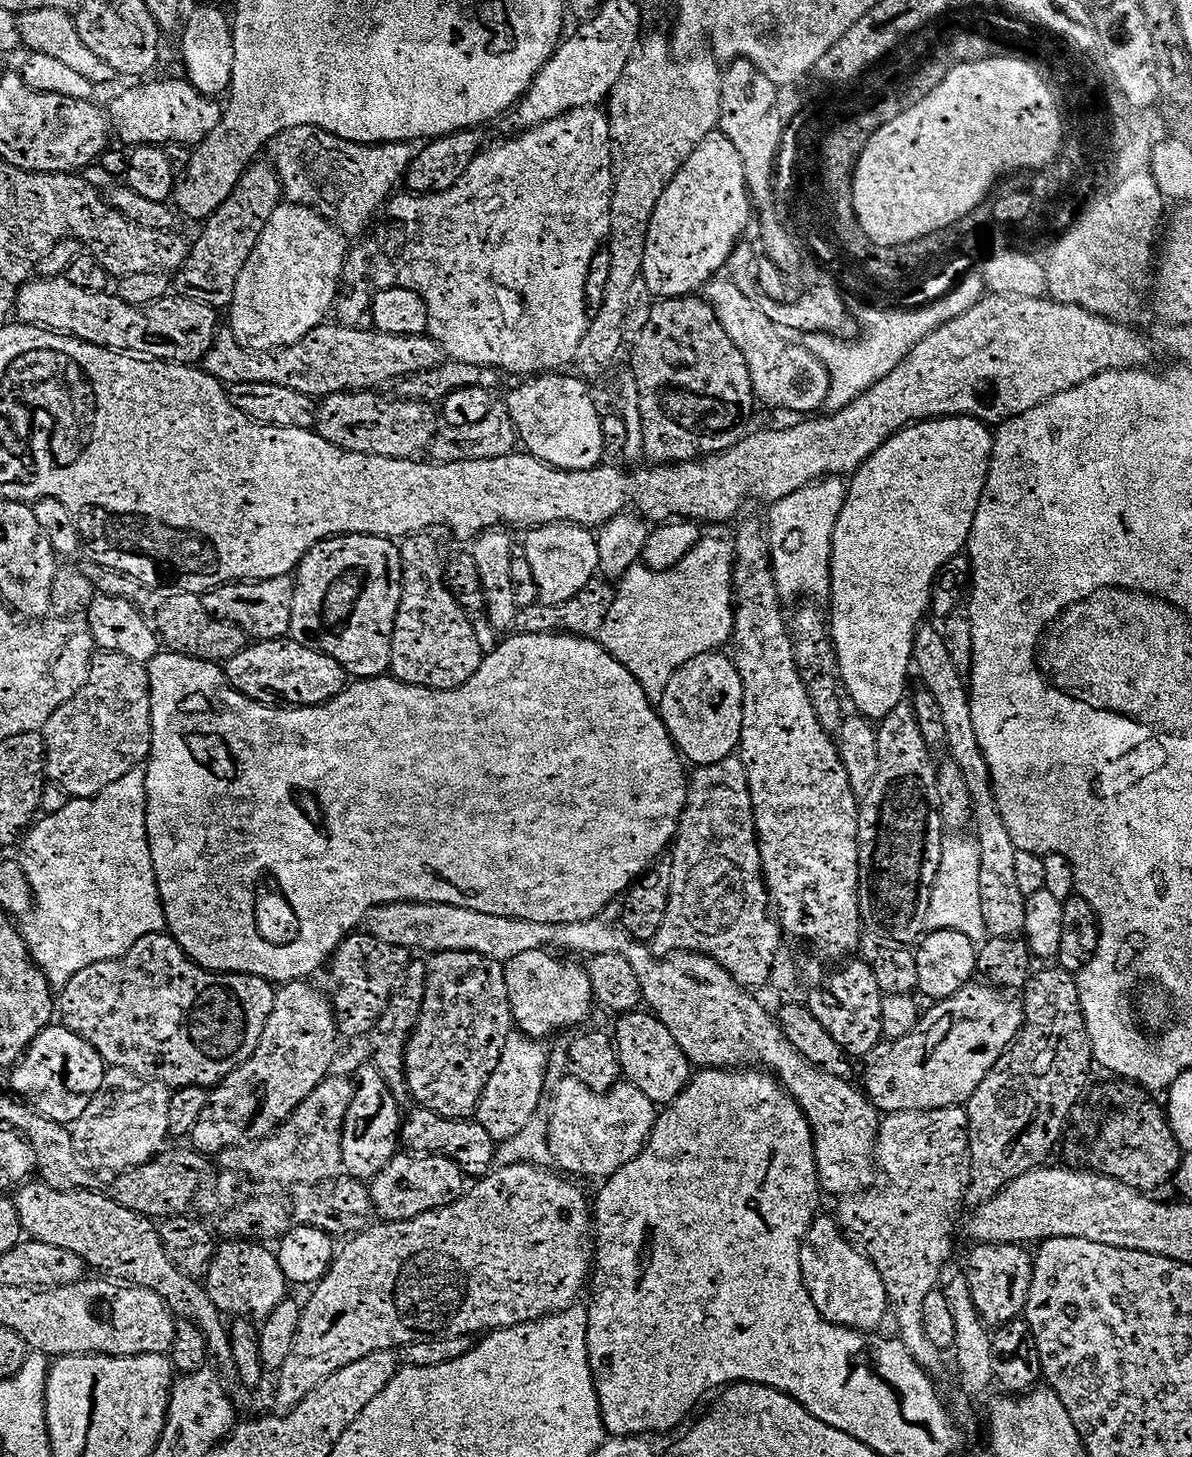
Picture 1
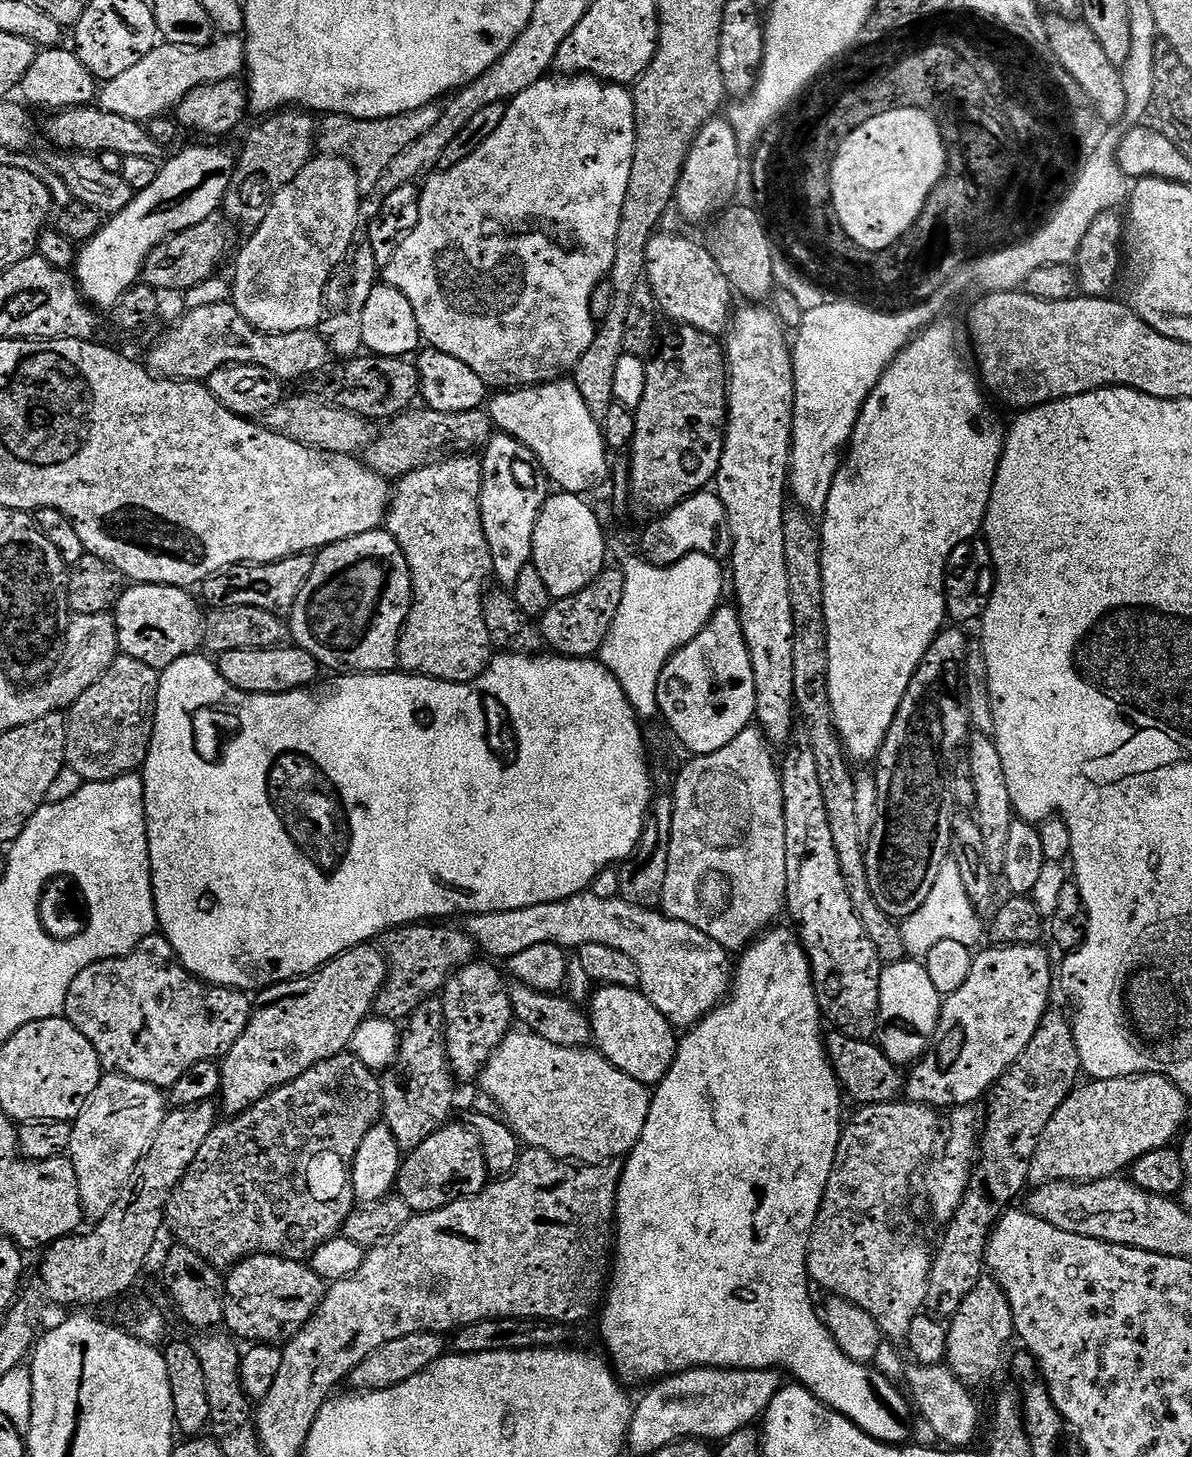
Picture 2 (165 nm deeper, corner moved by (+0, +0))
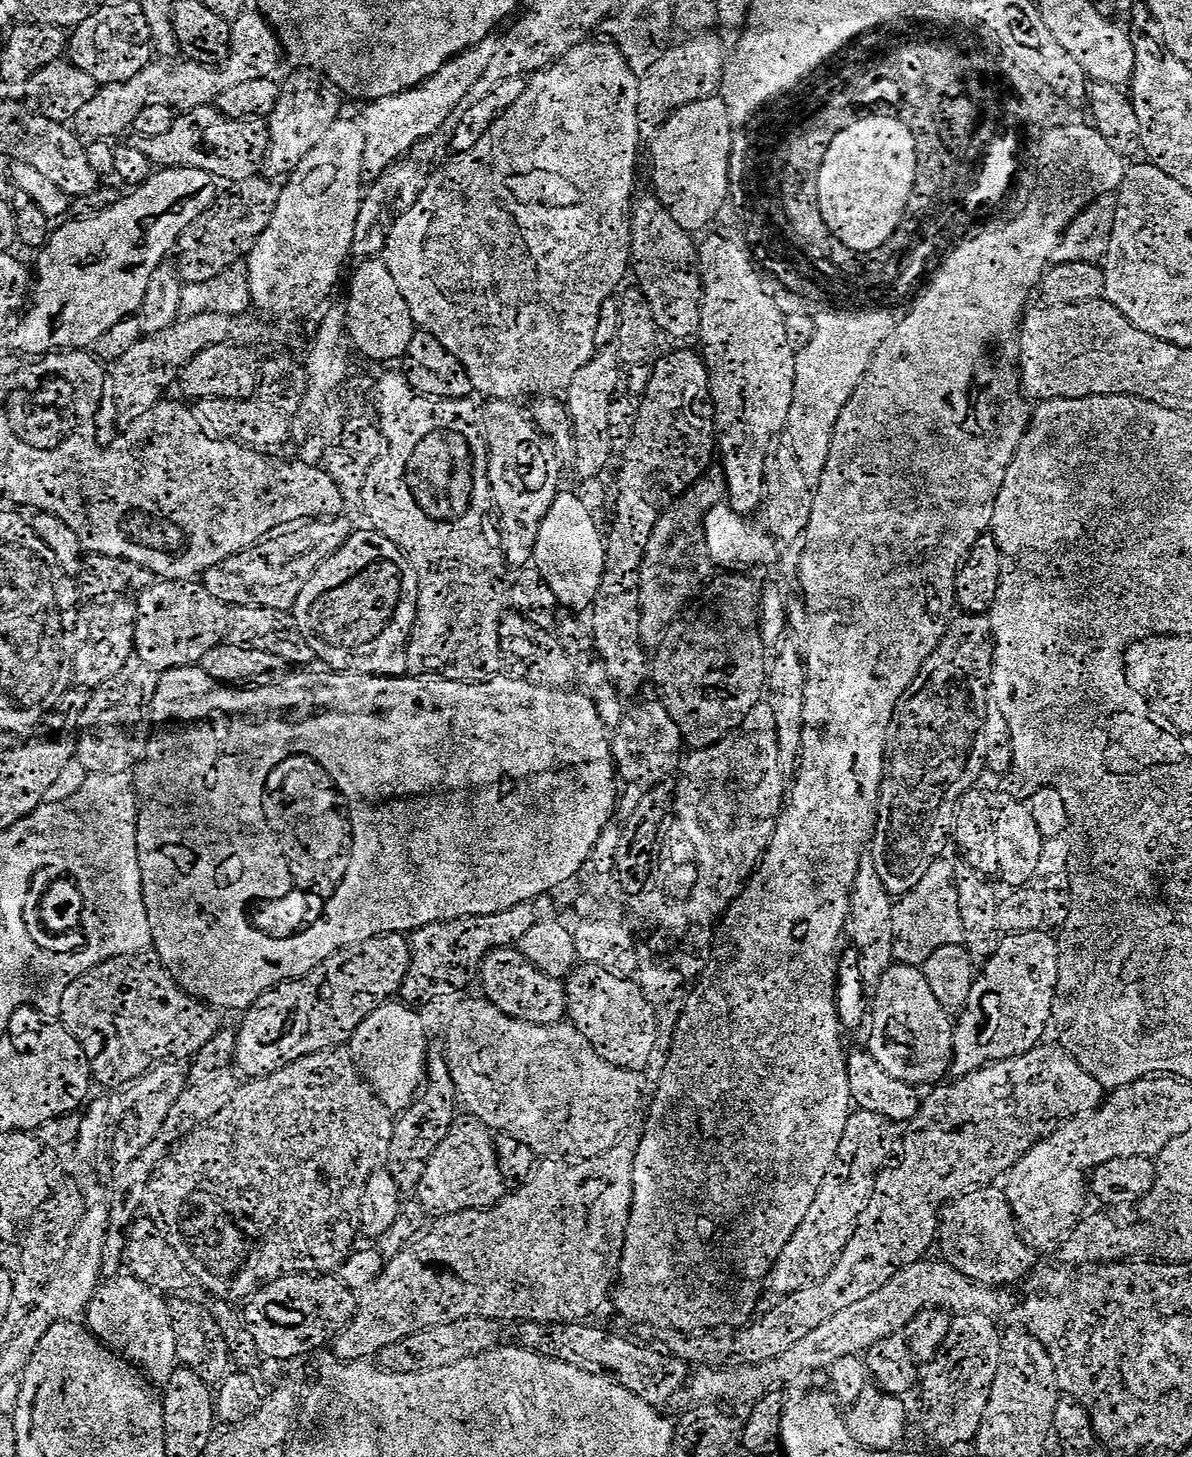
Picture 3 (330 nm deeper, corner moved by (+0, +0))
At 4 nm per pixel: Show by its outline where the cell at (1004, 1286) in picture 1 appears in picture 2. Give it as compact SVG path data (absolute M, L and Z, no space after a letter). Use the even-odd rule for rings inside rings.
M981 1278L974 1290L966 1294L966 1302L962 1302L947 1325L947 1367L951 1368L963 1384L975 1386L982 1383L999 1366L1000 1359L1004 1356L1004 1347L1014 1340L1015 1327L1008 1293L994 1278Z

